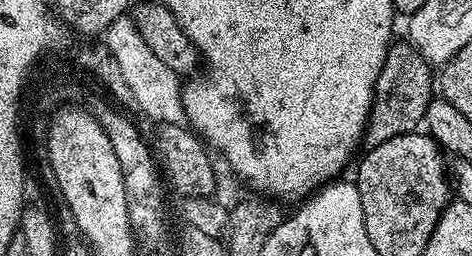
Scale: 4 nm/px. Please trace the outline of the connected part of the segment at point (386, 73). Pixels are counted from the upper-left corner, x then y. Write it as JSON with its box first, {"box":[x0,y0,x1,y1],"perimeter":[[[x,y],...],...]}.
{"box":[364,43,434,145],"perimeter":[[[393,43],[379,72],[378,82],[375,83],[375,98],[368,115],[368,127],[364,130],[365,145],[390,142],[390,138],[417,131],[421,127],[429,102],[434,96],[433,85],[431,88],[427,84],[430,78],[427,70],[429,71],[425,63],[406,44]]]}

